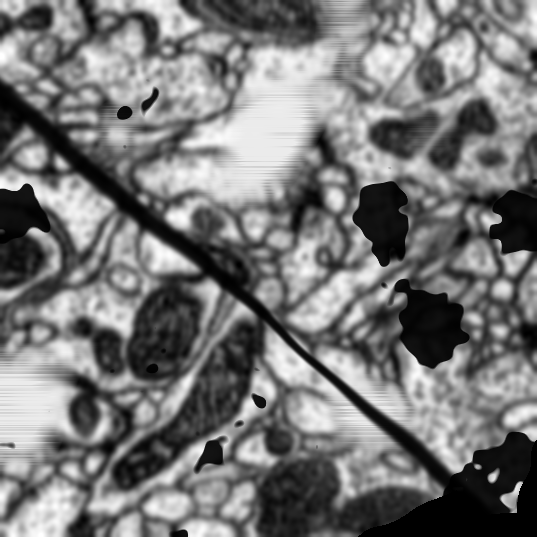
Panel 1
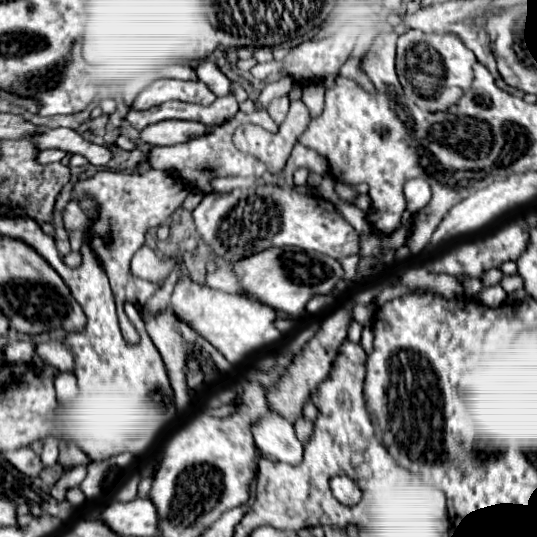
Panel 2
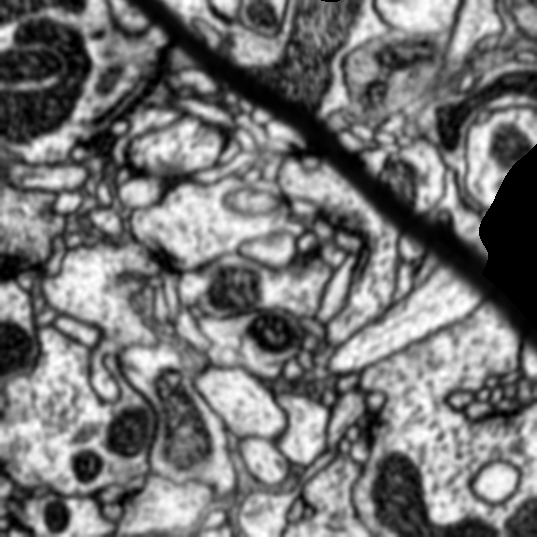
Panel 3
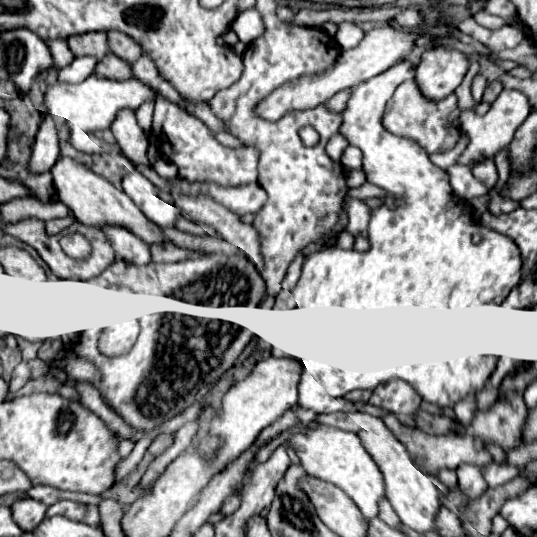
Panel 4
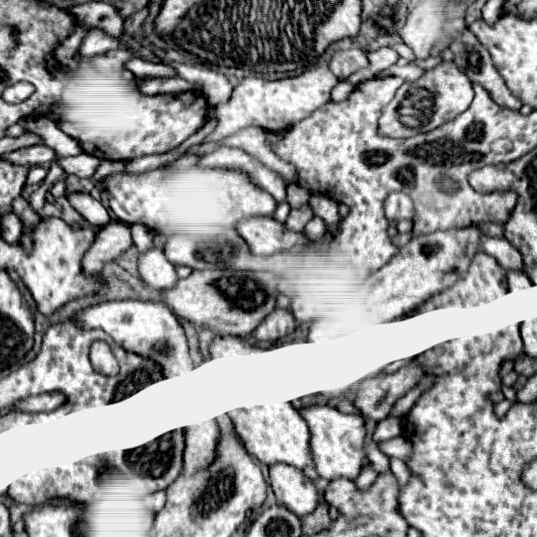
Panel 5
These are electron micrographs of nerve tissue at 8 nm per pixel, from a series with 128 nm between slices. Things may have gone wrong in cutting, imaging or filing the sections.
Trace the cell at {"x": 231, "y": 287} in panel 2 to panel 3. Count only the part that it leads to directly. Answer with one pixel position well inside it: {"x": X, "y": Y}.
{"x": 185, "y": 326}

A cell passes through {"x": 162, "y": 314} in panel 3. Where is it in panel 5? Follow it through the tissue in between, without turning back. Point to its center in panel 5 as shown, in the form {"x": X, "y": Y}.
{"x": 143, "y": 236}

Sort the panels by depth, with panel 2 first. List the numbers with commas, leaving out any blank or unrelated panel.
2, 3, 5, 1, 4

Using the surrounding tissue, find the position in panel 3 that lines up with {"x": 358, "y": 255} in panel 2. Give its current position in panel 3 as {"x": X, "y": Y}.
{"x": 341, "y": 315}

